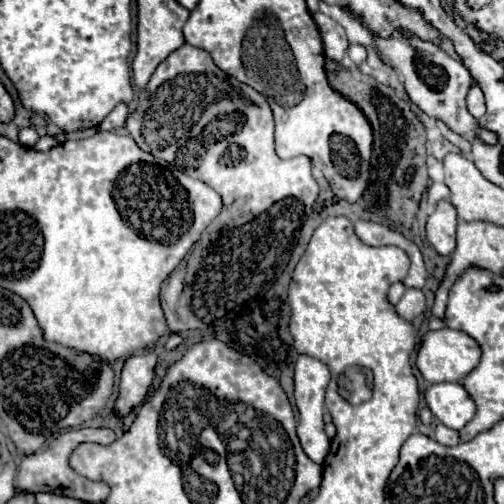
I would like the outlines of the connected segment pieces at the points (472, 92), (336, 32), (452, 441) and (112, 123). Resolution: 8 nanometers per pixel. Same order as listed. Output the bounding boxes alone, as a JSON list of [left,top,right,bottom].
[[467,84,485,118],[313,12,349,62],[435,424,459,446],[99,104,127,130]]

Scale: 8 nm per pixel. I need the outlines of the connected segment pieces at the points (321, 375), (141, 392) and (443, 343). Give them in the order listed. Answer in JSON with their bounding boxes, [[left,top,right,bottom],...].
[[295,356,329,464],[115,352,157,416],[415,328,481,384]]

